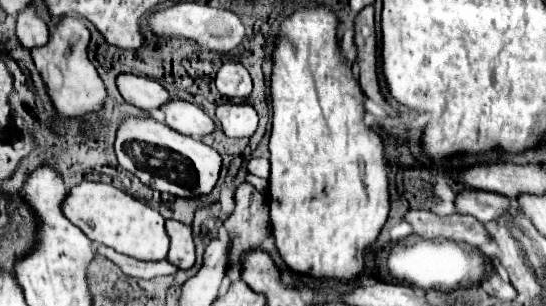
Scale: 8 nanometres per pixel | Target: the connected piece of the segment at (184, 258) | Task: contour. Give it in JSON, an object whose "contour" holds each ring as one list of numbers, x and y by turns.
{"contour":[[169,219,167,233,171,237,171,249,169,249,167,259,181,269,193,267,193,263,195,263,195,235,193,235,191,225]]}

